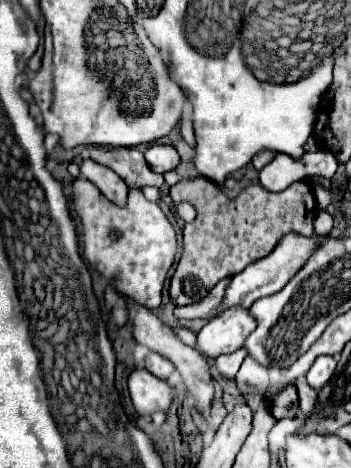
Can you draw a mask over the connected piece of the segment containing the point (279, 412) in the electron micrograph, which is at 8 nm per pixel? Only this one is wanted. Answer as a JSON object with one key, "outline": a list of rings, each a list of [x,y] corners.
{"outline":[[[292,384],[276,392],[276,396],[272,396],[272,416],[278,420],[286,416],[294,418],[296,406],[298,406],[298,394],[296,394],[296,388],[292,388]]]}

